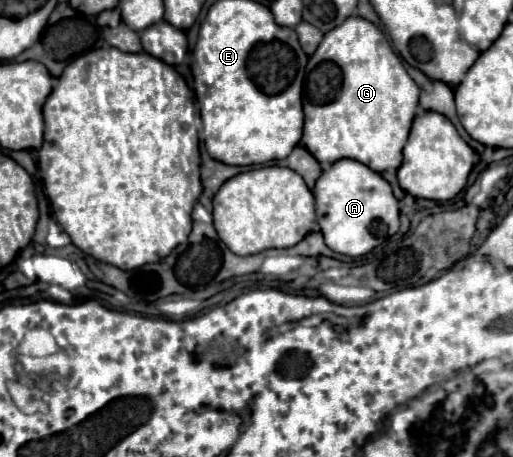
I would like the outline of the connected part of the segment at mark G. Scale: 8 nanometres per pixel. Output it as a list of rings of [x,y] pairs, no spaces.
[[[351,16],[347,18],[347,22],[343,22],[343,26],[329,30],[317,52],[309,58],[303,90],[305,130],[301,144],[311,152],[311,156],[321,164],[321,168],[329,168],[341,158],[357,160],[369,166],[373,172],[399,168],[403,162],[401,152],[407,142],[417,104],[419,86],[415,86],[415,82],[407,74],[399,56],[389,46],[385,34],[365,18]]]

